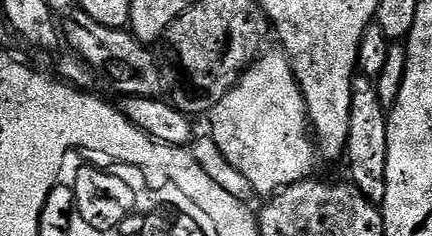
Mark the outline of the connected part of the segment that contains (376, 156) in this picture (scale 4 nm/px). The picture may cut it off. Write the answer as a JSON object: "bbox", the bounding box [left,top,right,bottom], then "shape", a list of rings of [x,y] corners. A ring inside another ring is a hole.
{"bbox":[344,74,389,205],"shape":[[[358,74],[353,80],[353,88],[351,89],[351,125],[347,133],[347,145],[345,146],[344,158],[349,159],[349,175],[348,178],[359,189],[359,193],[363,193],[363,197],[367,197],[367,201],[378,205],[384,204],[385,194],[387,193],[387,125],[389,124],[389,116],[387,109],[383,105],[383,101],[379,101],[379,93],[374,80],[367,76]]]}

